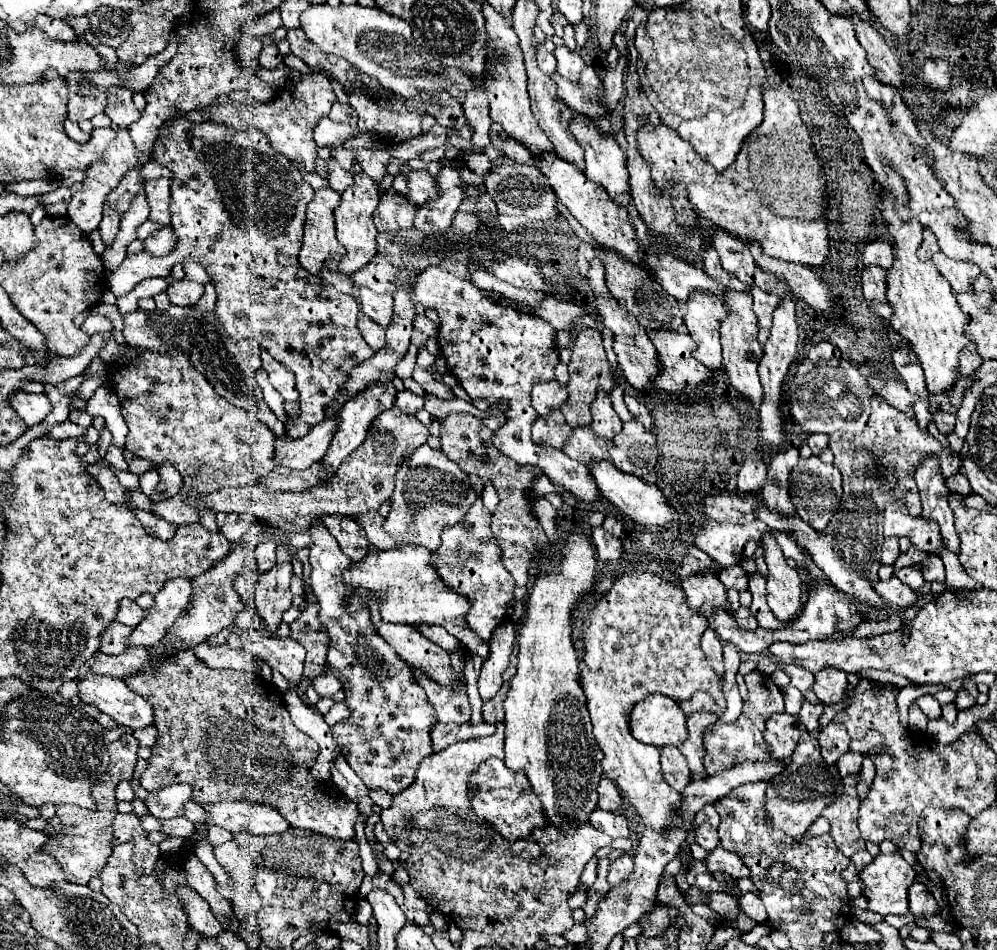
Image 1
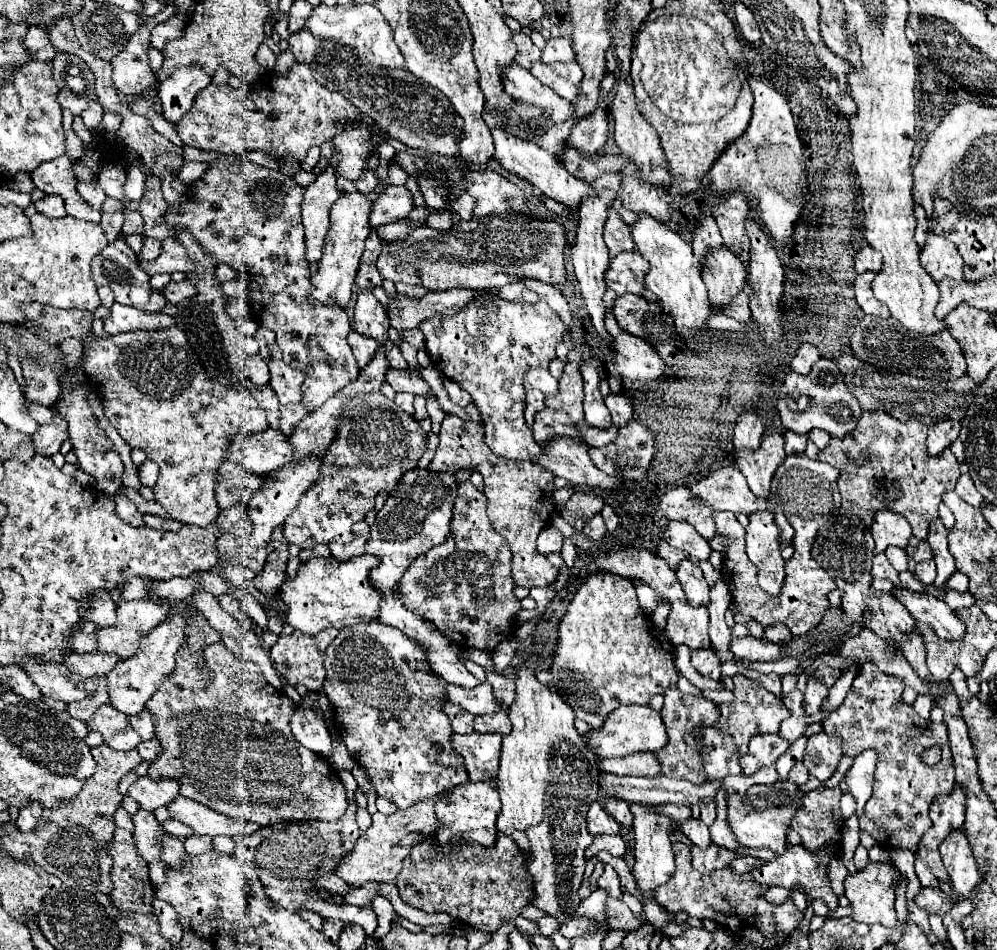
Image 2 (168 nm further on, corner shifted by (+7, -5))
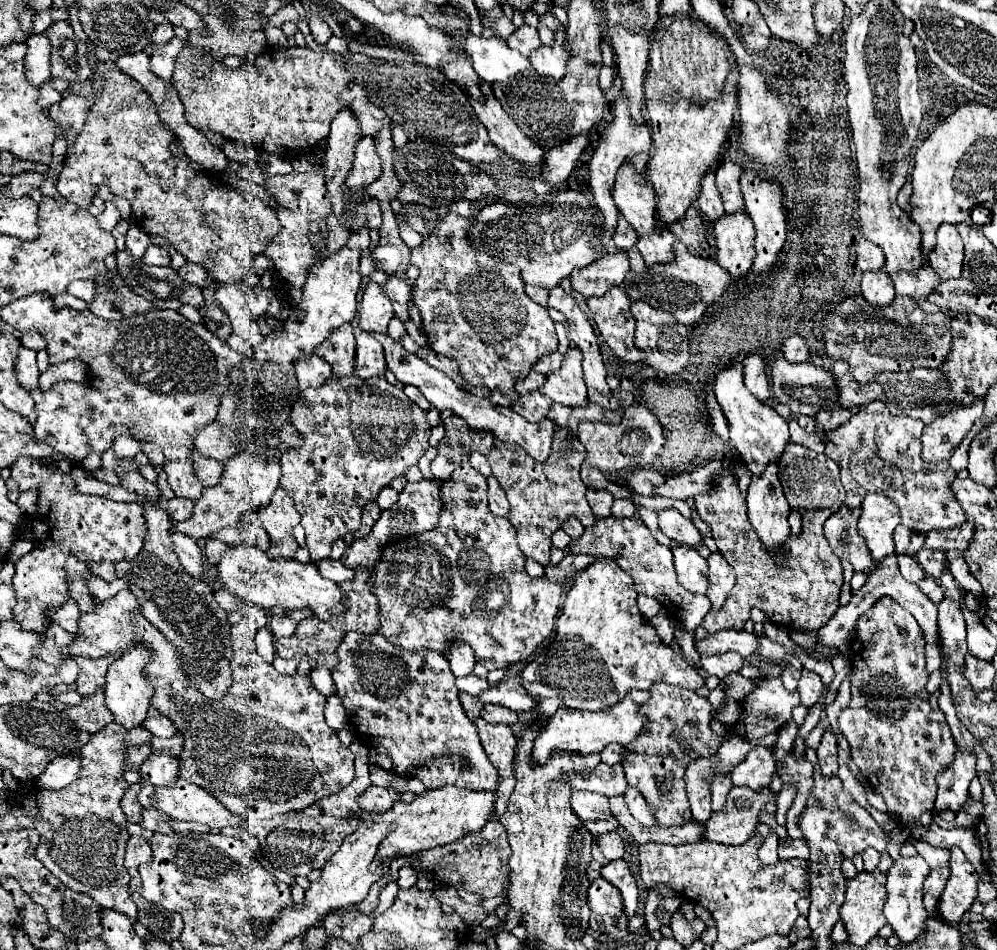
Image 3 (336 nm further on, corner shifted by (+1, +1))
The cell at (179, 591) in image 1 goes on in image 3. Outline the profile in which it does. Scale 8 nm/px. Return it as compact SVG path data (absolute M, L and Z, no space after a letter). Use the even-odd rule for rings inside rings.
M119 591L113 599L99 601L99 609L95 613L83 613L79 617L79 635L75 635L73 645L65 647L63 653L81 655L89 659L99 659L115 653L127 651L135 643L135 623L131 621L131 613L139 611L141 605L131 591Z

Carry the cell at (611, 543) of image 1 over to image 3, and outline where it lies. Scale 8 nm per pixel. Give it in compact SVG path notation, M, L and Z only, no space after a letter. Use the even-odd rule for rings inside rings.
M587 491L587 501L593 509L593 515L597 519L603 519L603 517L611 517L611 505L613 505L613 497L607 495L607 493L591 493Z

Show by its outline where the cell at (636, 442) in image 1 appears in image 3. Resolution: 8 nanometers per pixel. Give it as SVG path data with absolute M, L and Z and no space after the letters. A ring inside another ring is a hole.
M635 403L625 409L623 421L619 425L611 423L591 423L583 421L577 429L579 443L585 447L585 463L601 469L603 473L617 473L617 471L635 471L635 469L653 469L655 457L661 453L665 441L665 429L659 419L643 405Z

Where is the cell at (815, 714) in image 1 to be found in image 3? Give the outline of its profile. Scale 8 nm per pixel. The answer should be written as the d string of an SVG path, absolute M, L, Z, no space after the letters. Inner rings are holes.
M787 665L785 671L783 671L783 675L781 675L783 687L785 687L787 691L797 691L797 681L799 681L799 677L801 677L801 671L791 669L791 665Z

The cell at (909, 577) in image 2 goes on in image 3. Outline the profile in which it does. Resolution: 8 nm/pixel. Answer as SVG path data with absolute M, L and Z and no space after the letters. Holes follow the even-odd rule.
M931 577L921 579L921 581L919 581L919 589L921 589L933 603L937 603L937 601L943 599L943 589L941 589L941 585L939 585L935 579L931 579Z

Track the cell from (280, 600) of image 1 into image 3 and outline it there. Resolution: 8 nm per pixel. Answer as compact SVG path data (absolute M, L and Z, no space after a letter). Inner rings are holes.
M277 489L275 497L271 497L271 503L259 511L259 519L265 527L265 531L273 537L279 535L279 539L273 539L273 547L279 549L279 555L291 557L297 551L297 543L293 537L293 525L301 521L293 501L285 495L285 489Z

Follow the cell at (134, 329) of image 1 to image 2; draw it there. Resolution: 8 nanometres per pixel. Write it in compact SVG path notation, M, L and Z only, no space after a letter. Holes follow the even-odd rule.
M113 303L109 309L107 319L103 319L105 331L109 335L119 335L125 331L135 331L135 329L165 329L171 327L175 321L163 313L149 313L149 311L139 311L121 303Z

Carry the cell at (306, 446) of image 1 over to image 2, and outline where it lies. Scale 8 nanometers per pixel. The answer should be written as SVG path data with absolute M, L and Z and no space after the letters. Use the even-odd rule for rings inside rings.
M267 427L265 431L239 431L233 435L227 461L245 467L251 473L271 473L287 465L293 457L293 447L279 429Z

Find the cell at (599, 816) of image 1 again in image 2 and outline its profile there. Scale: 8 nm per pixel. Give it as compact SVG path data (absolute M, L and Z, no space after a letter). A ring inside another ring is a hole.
M593 801L587 811L587 831L591 835L617 835L619 825L617 821L603 809L599 801Z

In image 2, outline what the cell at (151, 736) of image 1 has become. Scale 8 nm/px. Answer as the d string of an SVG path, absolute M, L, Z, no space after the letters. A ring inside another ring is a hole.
M157 739L141 741L141 743L137 745L137 749L139 749L141 757L143 757L147 763L153 763L153 761L157 759L157 755L161 753L161 745L159 745L159 741L157 741Z

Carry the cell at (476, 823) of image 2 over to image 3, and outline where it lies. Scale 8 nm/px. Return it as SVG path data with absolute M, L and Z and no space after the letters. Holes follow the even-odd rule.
M445 785L443 789L435 789L431 793L419 795L413 803L397 801L387 813L371 815L363 811L361 817L365 823L379 821L379 823L395 825L395 829L379 845L379 853L375 857L375 863L379 865L383 859L393 857L393 855L419 853L421 849L449 845L457 839L463 839L469 833L479 833L485 827L485 823L493 817L493 811L495 811L493 791L473 791L473 789L461 789L455 785Z

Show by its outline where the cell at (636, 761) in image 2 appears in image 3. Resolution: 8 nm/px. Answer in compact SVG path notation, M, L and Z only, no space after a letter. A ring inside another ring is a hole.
M607 745L607 749L601 751L601 761L607 765L623 763L623 759L625 759L625 751L619 745Z

